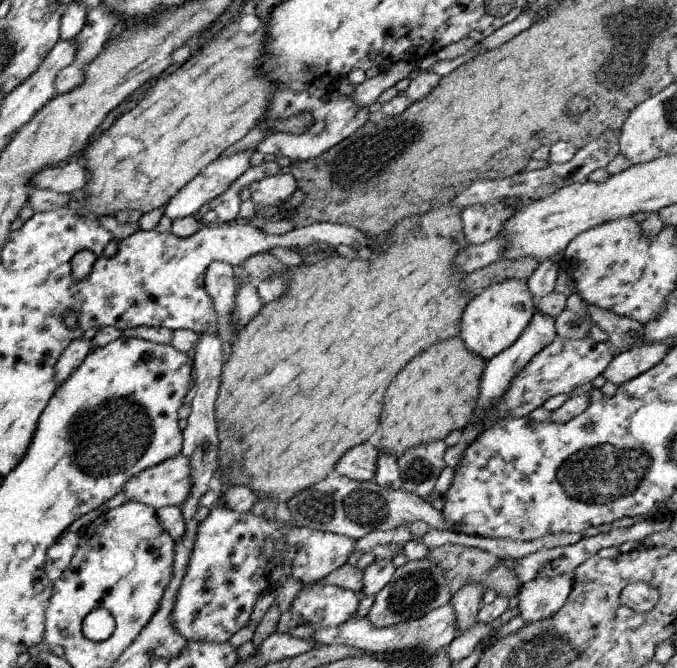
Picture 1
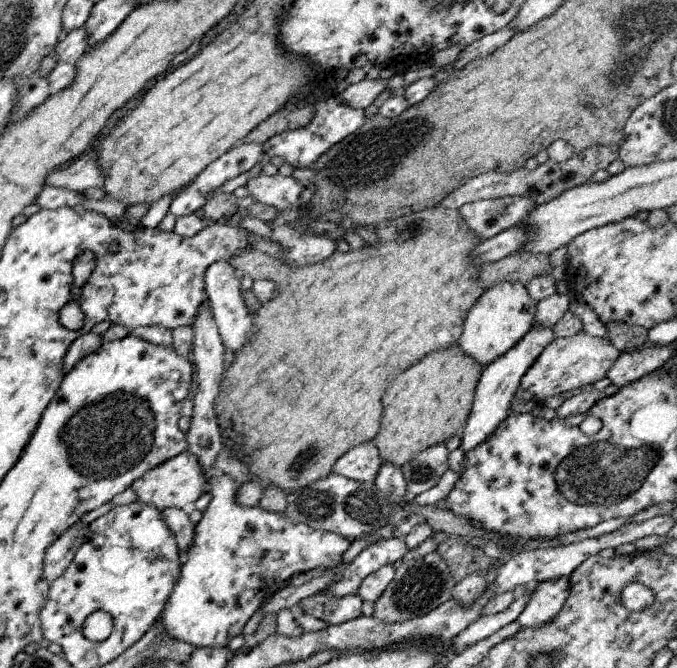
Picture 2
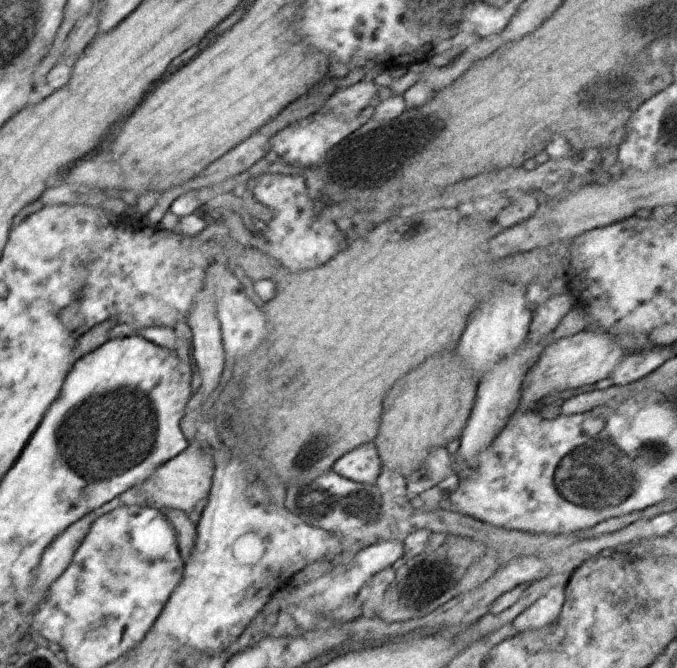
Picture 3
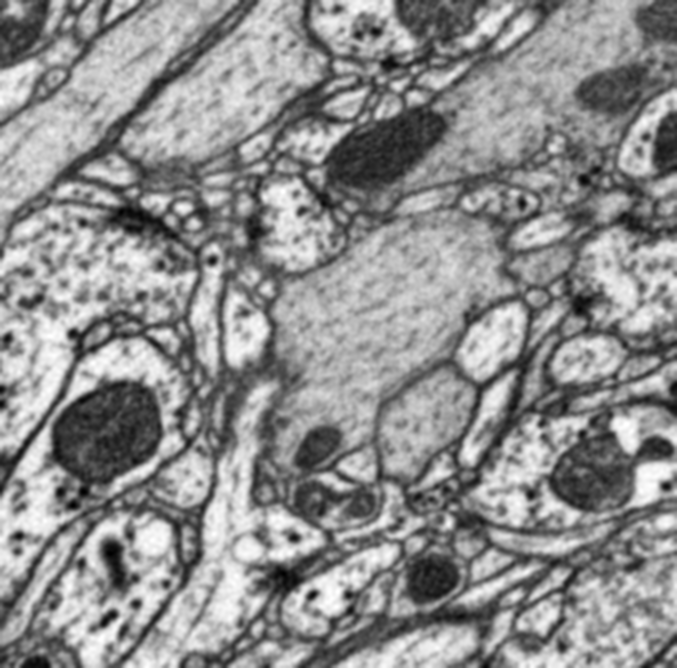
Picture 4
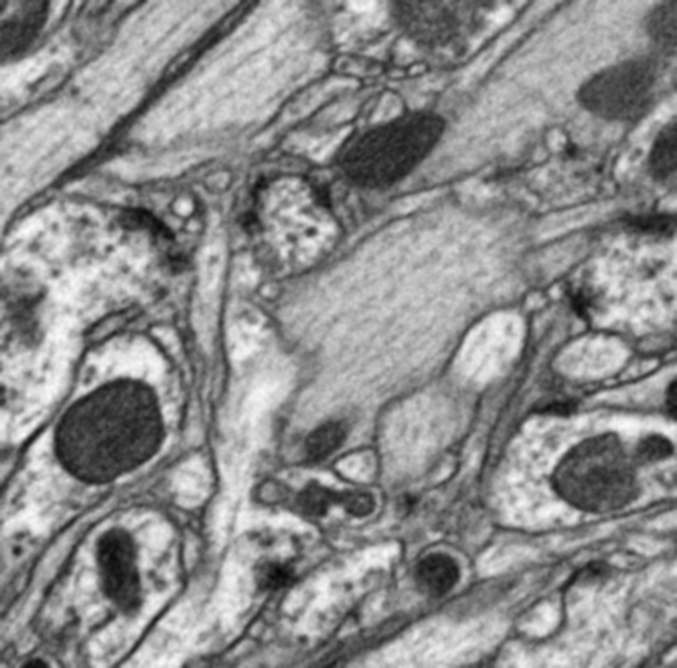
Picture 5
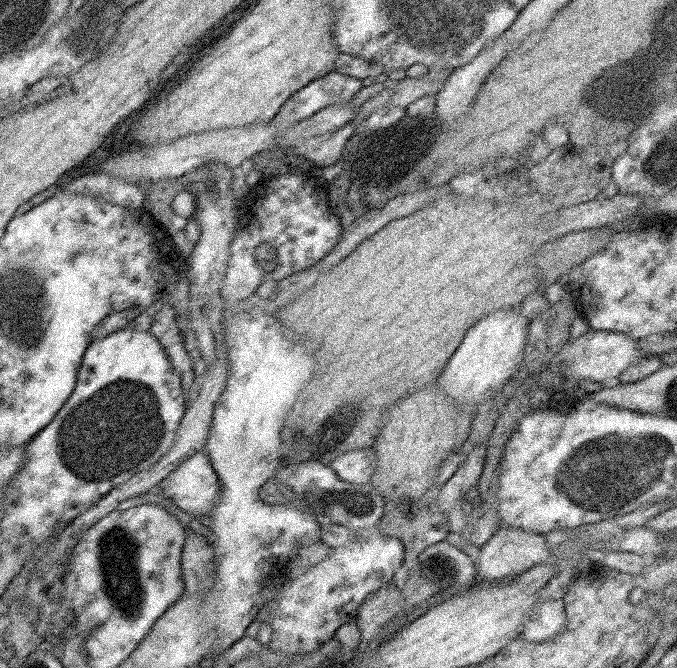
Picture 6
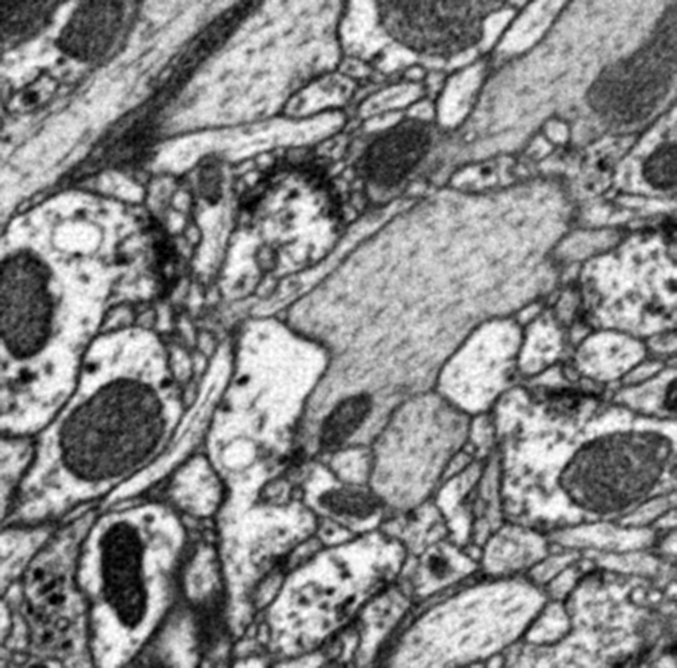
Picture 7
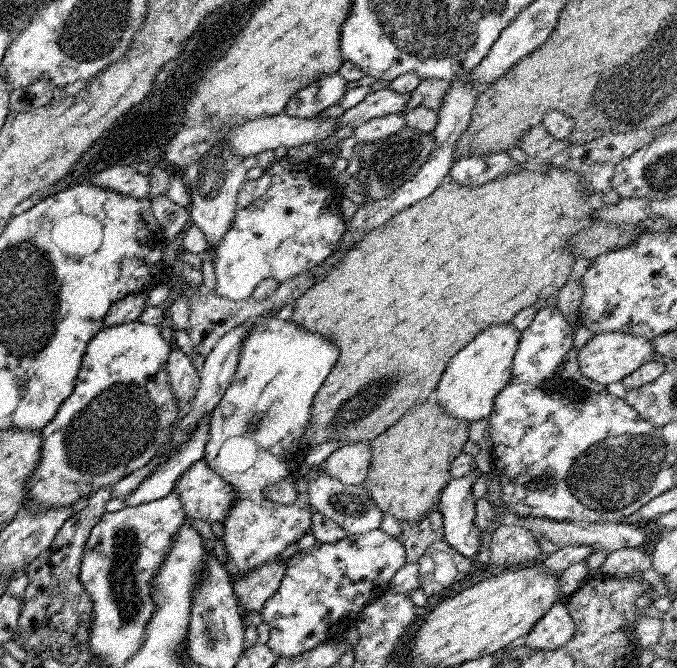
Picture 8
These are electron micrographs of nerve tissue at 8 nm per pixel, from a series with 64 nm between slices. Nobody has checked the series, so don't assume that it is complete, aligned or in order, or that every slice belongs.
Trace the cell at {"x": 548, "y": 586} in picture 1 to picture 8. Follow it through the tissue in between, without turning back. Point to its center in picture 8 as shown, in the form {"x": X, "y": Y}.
{"x": 553, "y": 630}

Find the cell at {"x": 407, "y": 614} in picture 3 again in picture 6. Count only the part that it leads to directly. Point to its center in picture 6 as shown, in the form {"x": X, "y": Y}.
{"x": 439, "y": 568}

